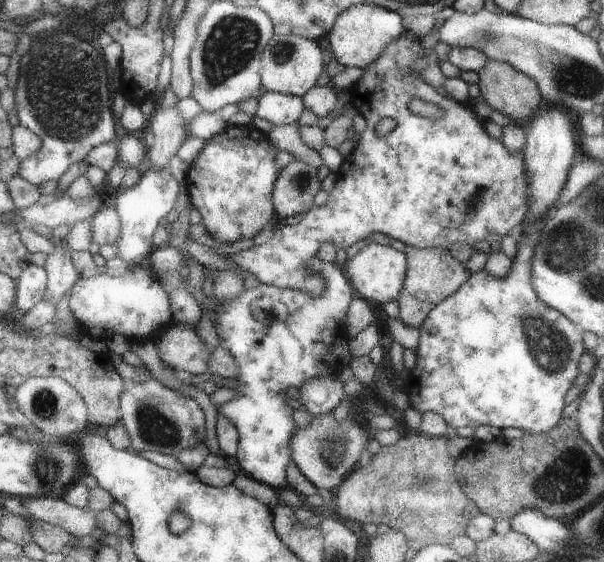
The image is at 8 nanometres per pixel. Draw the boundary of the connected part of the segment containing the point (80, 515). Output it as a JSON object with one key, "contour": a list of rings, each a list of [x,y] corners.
{"contour":[[[41,496],[23,500],[33,518],[61,526],[74,536],[90,536],[99,527],[96,511],[71,505],[65,499]]]}

